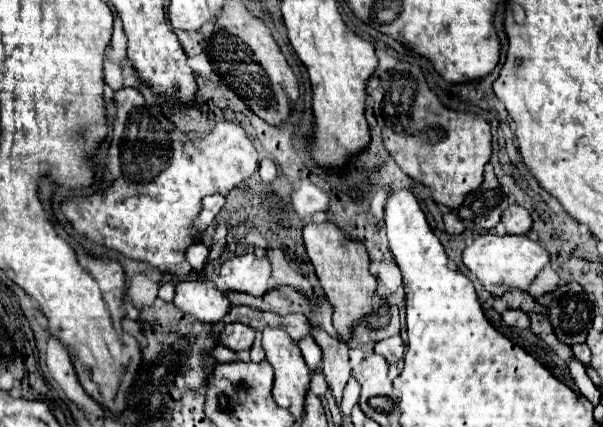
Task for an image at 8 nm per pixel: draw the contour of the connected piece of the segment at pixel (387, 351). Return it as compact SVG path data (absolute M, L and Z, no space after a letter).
M392 336L392 338L386 338L386 340L378 342L374 350L380 356L384 356L388 362L398 362L404 354L404 342L402 342L400 336Z

